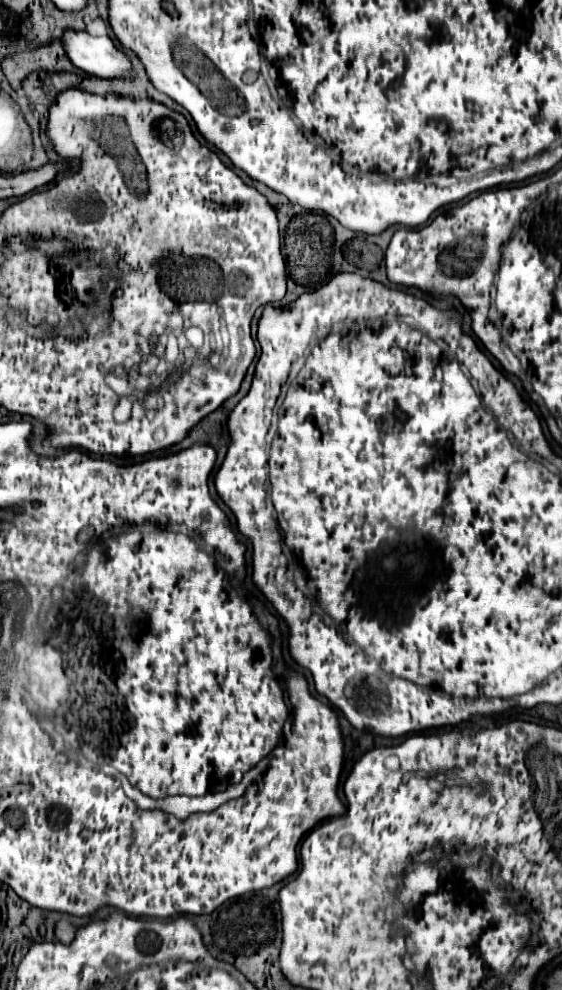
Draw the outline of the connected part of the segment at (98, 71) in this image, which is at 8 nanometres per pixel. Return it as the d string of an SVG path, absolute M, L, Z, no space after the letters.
M66 29L62 33L62 47L74 67L86 75L96 75L102 79L126 75L128 79L134 79L128 57L124 57L124 53L112 43L108 35L92 37L86 31Z

